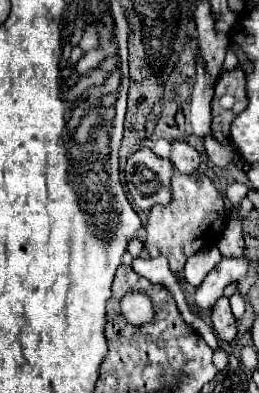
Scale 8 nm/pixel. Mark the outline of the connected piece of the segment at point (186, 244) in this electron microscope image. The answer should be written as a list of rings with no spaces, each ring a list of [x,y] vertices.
[[[174,173],[172,175],[172,201],[168,205],[154,205],[150,209],[146,229],[144,247],[150,257],[166,257],[170,271],[180,273],[184,269],[186,259],[206,245],[214,245],[226,225],[226,209],[224,197],[218,193],[214,181],[208,175],[200,173]]]

